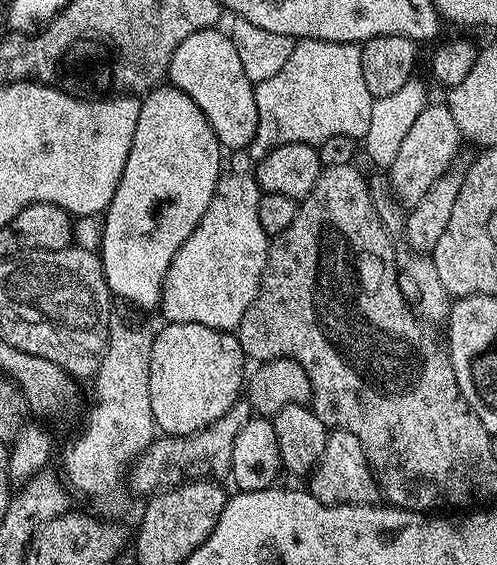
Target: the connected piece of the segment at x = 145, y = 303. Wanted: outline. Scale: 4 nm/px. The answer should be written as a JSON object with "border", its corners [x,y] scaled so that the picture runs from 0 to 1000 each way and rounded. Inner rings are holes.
{"border":[[[324,149],[288,168],[245,319],[237,319],[237,333],[205,381],[209,409],[197,448],[217,512],[239,533],[243,527],[260,535],[249,538],[282,549],[312,550],[320,543],[342,460],[358,439],[366,439],[382,411],[390,411],[414,368],[423,368],[435,322],[447,313],[443,273],[447,260],[431,227],[423,227],[406,191],[398,191],[374,163],[344,149]]]}

